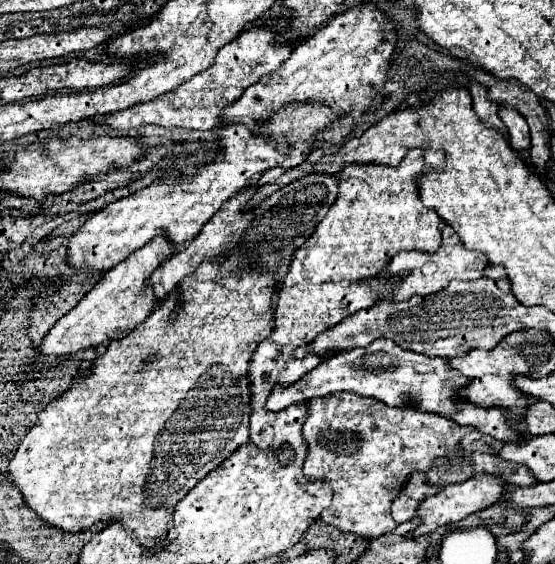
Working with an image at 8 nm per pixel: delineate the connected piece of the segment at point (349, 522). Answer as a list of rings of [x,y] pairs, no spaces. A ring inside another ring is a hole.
[[[333,394],[329,398],[309,400],[303,424],[303,438],[307,440],[303,474],[309,482],[327,482],[333,490],[333,502],[321,514],[321,522],[369,540],[395,530],[397,524],[391,518],[391,502],[401,494],[407,478],[413,472],[427,470],[433,458],[459,448],[461,438],[473,430],[473,426],[461,426],[455,420],[435,412],[423,412],[407,404],[391,408],[383,402],[373,402],[373,398],[361,398],[357,394]]]

